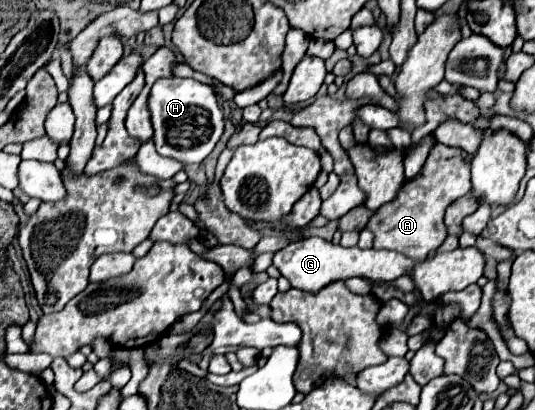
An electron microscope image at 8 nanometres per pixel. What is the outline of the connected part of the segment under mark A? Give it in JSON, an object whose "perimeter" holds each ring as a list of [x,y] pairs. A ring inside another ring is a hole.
{"perimeter":[[[436,141],[420,173],[412,179],[406,179],[398,195],[370,217],[366,229],[374,233],[374,249],[392,249],[416,261],[430,257],[446,239],[446,207],[458,197],[470,193],[470,161],[472,155],[464,153],[464,149],[448,147]]]}

